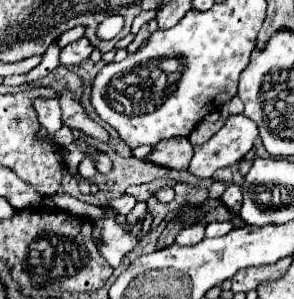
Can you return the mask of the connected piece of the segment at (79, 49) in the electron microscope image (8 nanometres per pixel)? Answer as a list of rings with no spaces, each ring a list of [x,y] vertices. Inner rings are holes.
[[[79,38],[71,44],[67,44],[65,48],[61,48],[61,54],[59,54],[59,62],[63,66],[71,66],[71,64],[79,64],[83,62],[85,58],[89,58],[93,46],[91,42],[87,42],[87,38]]]

